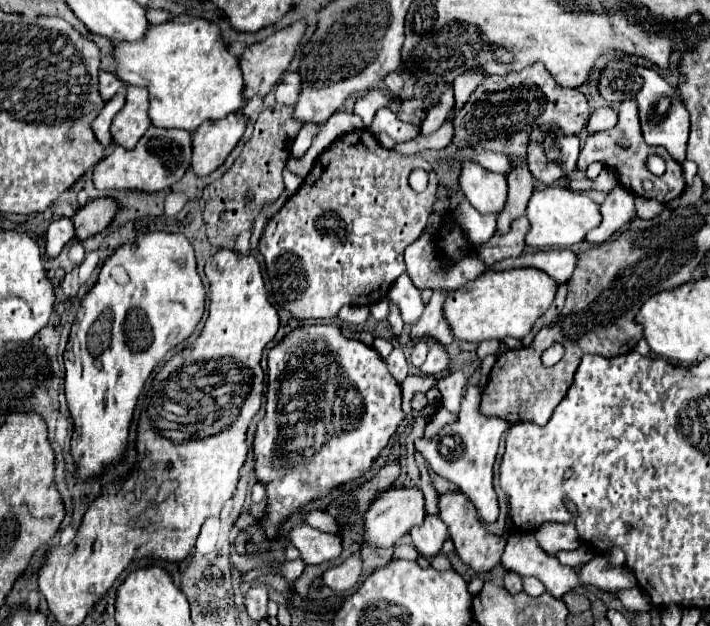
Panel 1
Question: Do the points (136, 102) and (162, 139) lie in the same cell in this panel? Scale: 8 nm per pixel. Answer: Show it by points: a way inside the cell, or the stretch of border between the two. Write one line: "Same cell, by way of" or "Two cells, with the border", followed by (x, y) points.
Two cells, with the border (112, 146), (117, 145), (122, 146), (125, 150), (133, 150), (137, 142), (143, 137), (143, 134), (151, 126)

